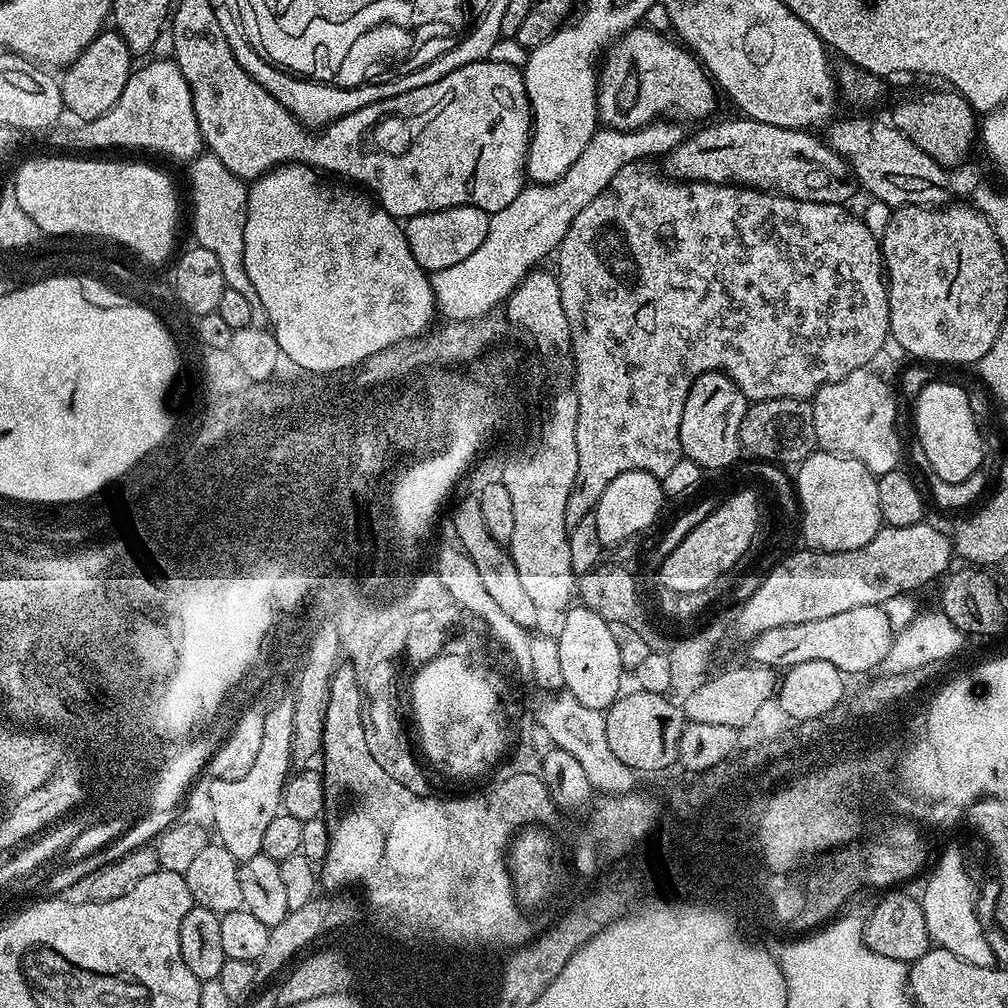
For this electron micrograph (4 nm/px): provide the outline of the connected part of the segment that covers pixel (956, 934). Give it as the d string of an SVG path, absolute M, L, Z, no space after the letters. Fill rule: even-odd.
M948 848L931 865L932 873L924 884L924 893L918 899L922 906L922 914L926 920L928 939L935 947L950 950L962 962L970 962L970 966L997 967L994 952L986 935L985 925L980 925L978 910L970 899L971 875L964 865L964 856L956 848Z

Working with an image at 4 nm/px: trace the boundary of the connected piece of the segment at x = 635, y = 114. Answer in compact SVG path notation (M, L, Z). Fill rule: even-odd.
M644 27L631 28L616 41L607 57L608 65L606 60L599 73L596 90L599 123L629 132L665 118L672 122L707 121L718 97L712 77L691 51L667 40L662 33Z

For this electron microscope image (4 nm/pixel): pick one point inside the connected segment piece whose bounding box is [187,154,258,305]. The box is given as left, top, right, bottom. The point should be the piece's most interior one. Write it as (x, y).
(219, 199)

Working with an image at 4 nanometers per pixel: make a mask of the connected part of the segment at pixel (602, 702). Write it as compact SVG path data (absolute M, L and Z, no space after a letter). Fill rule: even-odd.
M572 606L563 613L560 634L555 637L558 646L559 661L562 664L564 688L594 710L604 712L621 695L620 679L626 675L626 669L618 654L618 642L614 642L612 626L594 610L583 606Z

